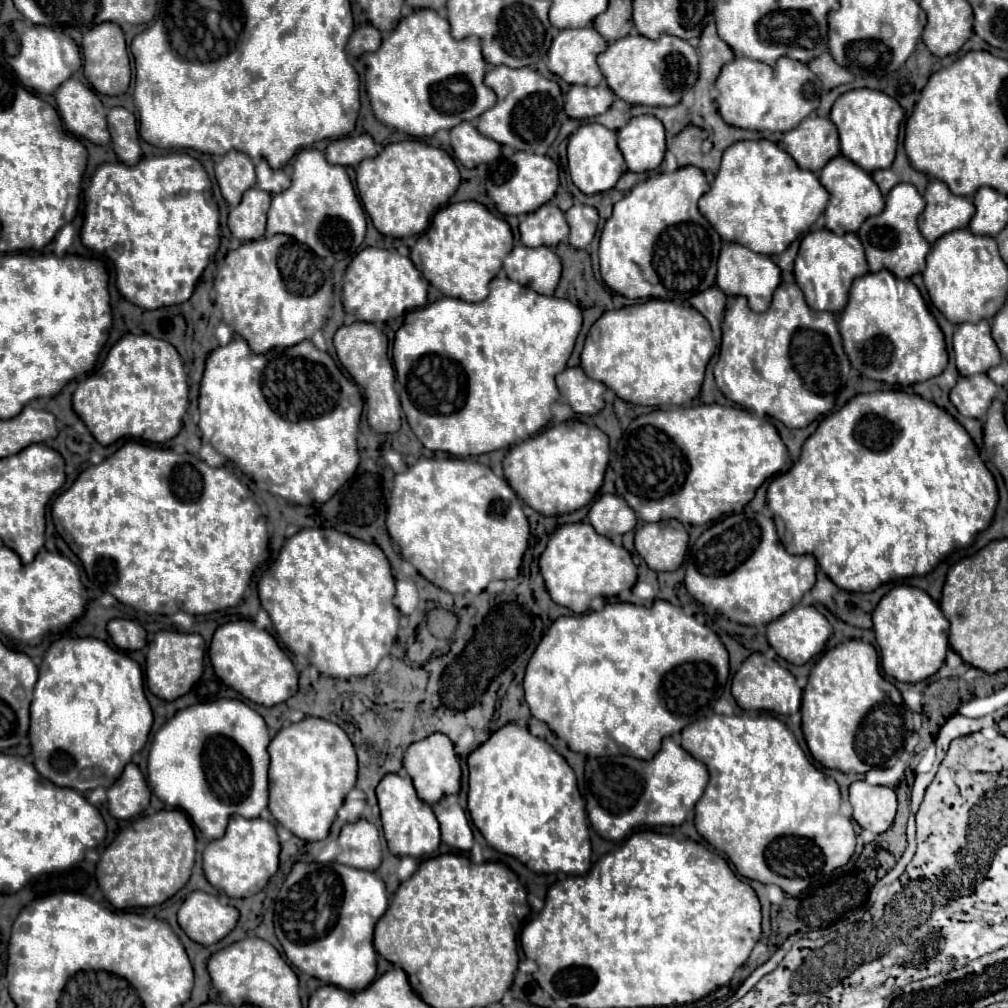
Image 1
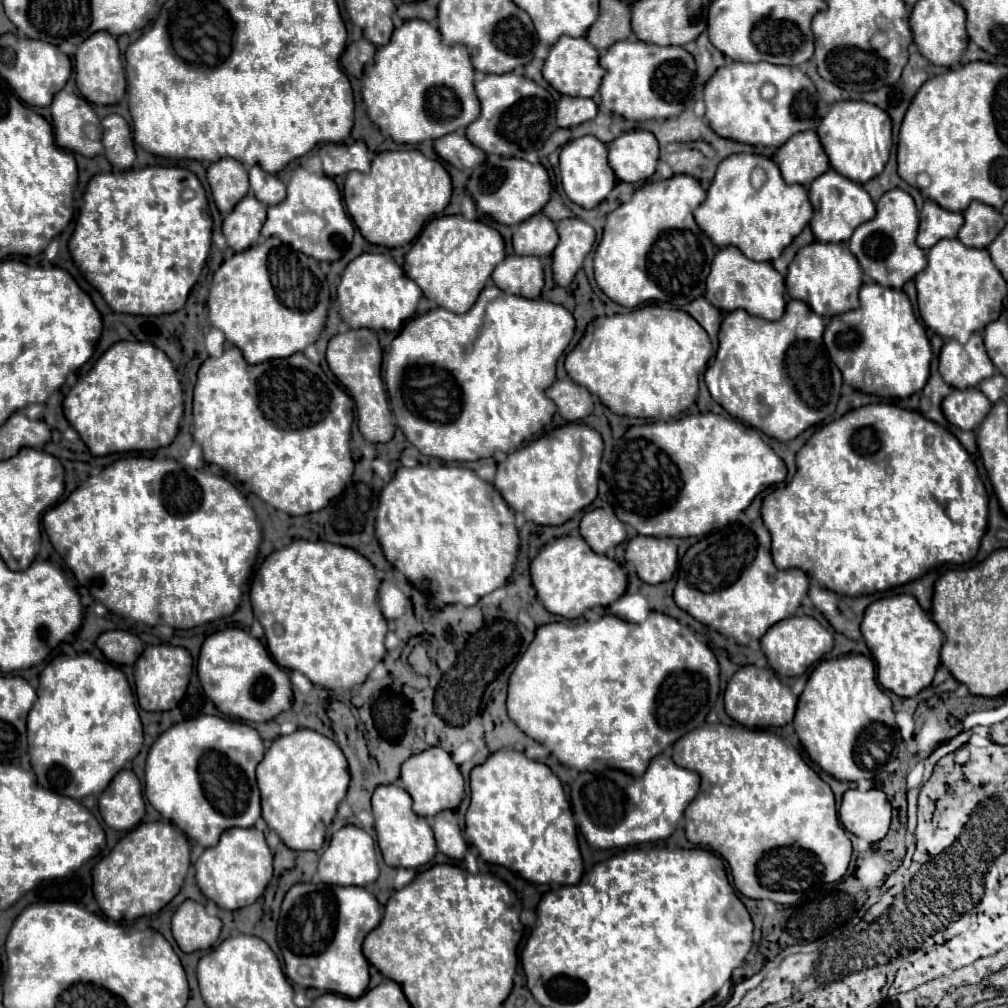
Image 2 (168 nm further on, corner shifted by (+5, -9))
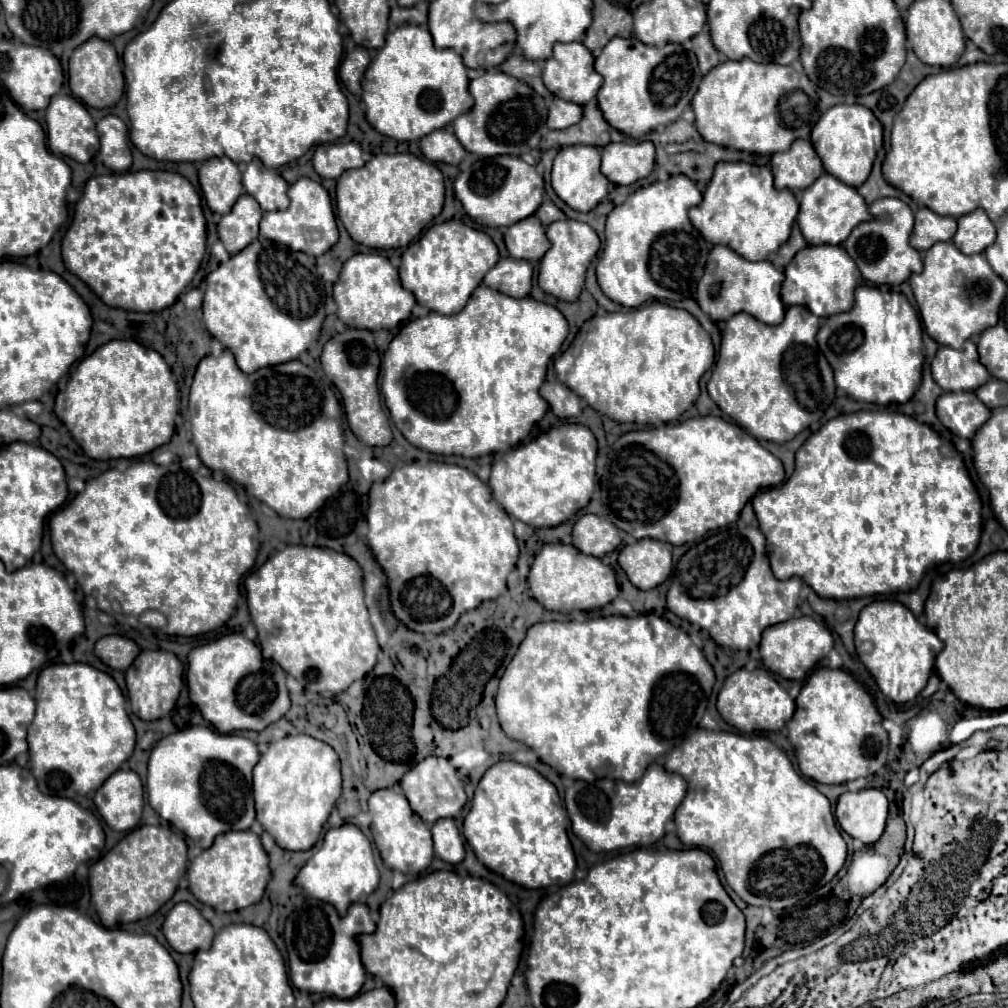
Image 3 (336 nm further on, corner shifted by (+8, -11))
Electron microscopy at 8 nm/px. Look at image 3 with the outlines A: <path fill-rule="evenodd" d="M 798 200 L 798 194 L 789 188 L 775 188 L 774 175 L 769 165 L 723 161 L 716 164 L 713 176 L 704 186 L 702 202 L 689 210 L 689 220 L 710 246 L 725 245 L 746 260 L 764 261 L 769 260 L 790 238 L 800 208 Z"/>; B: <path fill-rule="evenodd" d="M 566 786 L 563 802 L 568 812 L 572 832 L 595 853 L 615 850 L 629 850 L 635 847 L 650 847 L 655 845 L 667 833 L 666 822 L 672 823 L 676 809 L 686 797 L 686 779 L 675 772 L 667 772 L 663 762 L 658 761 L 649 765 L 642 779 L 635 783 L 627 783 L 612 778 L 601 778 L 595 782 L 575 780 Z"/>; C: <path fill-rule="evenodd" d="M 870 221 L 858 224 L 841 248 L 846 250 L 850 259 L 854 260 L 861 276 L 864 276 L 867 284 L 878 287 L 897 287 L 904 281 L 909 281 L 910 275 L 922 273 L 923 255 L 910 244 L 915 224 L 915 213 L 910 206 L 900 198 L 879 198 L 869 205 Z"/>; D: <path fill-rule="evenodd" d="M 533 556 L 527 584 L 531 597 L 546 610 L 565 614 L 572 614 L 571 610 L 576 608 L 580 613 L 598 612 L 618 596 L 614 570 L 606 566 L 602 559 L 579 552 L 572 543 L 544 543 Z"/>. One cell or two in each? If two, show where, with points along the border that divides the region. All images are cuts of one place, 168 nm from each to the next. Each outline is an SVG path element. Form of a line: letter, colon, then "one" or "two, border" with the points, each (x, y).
A: one
B: one
C: one
D: one

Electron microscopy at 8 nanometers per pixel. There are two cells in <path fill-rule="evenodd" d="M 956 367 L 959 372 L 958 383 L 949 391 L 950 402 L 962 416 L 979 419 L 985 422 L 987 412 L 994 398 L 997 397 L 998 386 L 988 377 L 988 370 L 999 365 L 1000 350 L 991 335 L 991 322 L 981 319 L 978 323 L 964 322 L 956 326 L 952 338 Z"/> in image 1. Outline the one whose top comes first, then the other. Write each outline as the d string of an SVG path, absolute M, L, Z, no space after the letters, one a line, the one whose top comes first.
M987 319L956 326L952 343L959 376L987 373L1002 359L991 335L991 322Z
M987 373L959 376L957 382L949 391L950 402L962 416L985 422L988 409L997 397L998 386L990 380Z

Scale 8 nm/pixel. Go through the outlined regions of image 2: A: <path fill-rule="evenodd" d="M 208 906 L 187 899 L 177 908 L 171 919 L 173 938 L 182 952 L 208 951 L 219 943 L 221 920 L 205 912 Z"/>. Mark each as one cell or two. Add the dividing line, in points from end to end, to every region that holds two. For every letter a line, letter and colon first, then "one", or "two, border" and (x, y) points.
A: one

